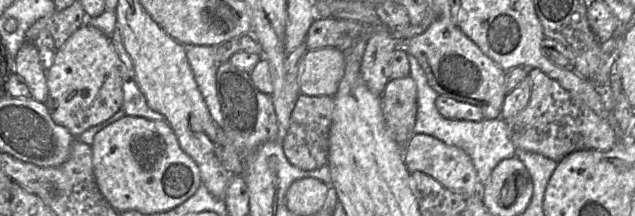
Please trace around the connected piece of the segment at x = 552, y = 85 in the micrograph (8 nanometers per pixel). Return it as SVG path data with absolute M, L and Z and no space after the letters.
M528 68L528 75L532 81L530 100L522 111L506 120L510 139L517 149L539 153L559 162L575 151L607 151L617 144L615 131L608 120L600 118L581 101L575 99L556 80L546 75L540 69Z

